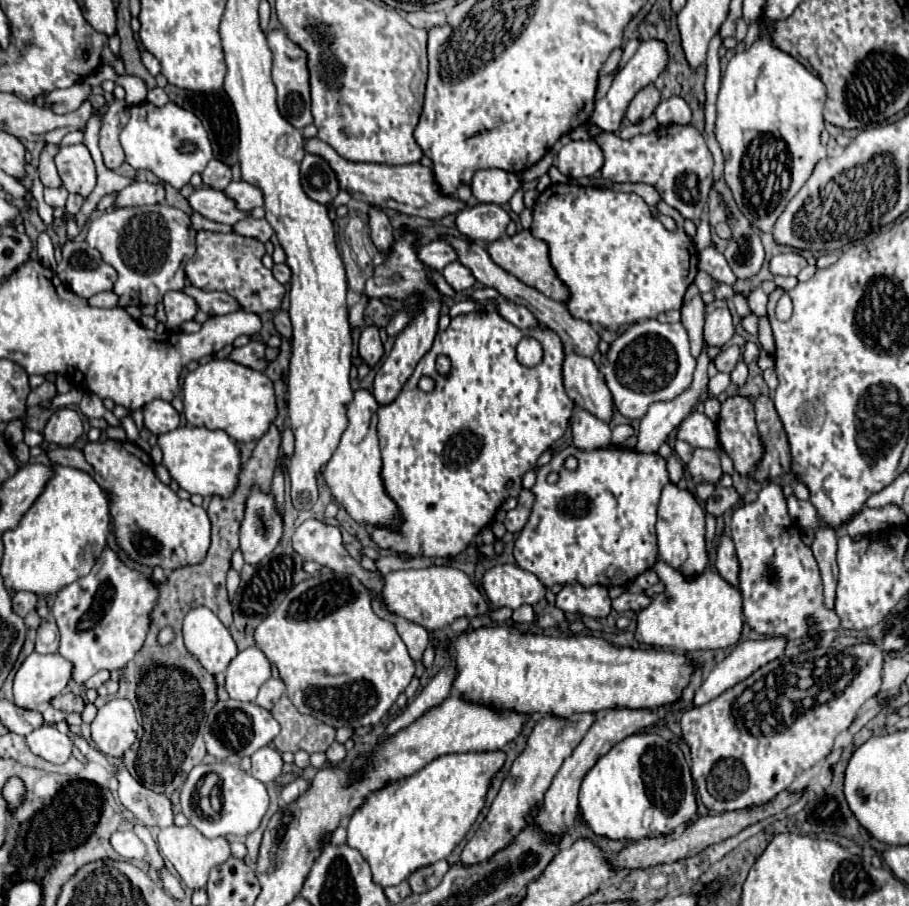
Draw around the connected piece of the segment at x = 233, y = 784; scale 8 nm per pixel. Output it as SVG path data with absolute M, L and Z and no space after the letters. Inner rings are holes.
M215 763L215 765L197 765L193 767L193 771L189 773L185 785L181 787L181 809L183 809L183 815L191 821L191 825L195 825L205 837L227 837L227 835L247 835L251 831L255 831L265 815L269 807L269 795L267 795L267 789L265 785L255 779L253 775L245 773L243 769L235 767L235 765L229 765L229 763ZM215 771L221 779L221 803L223 803L223 813L219 815L219 819L215 821L207 821L203 819L199 813L193 811L193 805L191 805L191 795L193 795L193 789L197 785L197 781L201 777L205 777L207 773Z

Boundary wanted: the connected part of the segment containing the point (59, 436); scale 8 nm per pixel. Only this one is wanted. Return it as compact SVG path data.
M61 407L57 409L43 429L43 439L55 445L73 445L83 433L83 423L77 411Z

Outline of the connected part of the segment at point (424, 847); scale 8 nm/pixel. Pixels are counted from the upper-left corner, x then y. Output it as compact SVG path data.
M489 751L489 753L453 753L443 755L425 765L419 773L409 779L401 779L399 783L387 785L367 797L367 801L355 811L347 825L347 845L357 849L361 857L369 863L373 873L373 883L379 887L399 885L413 871L433 865L439 859L447 859L447 855L463 841L471 825L475 823L479 811L485 805L485 795L493 775L503 767L505 753Z

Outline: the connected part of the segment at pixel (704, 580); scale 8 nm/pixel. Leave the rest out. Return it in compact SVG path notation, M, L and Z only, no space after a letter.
M661 559L655 563L653 571L665 583L665 591L655 595L651 605L637 613L635 639L639 643L689 653L701 649L723 649L739 641L743 627L741 593L725 583L721 575L707 569L697 581L687 583L677 569Z

